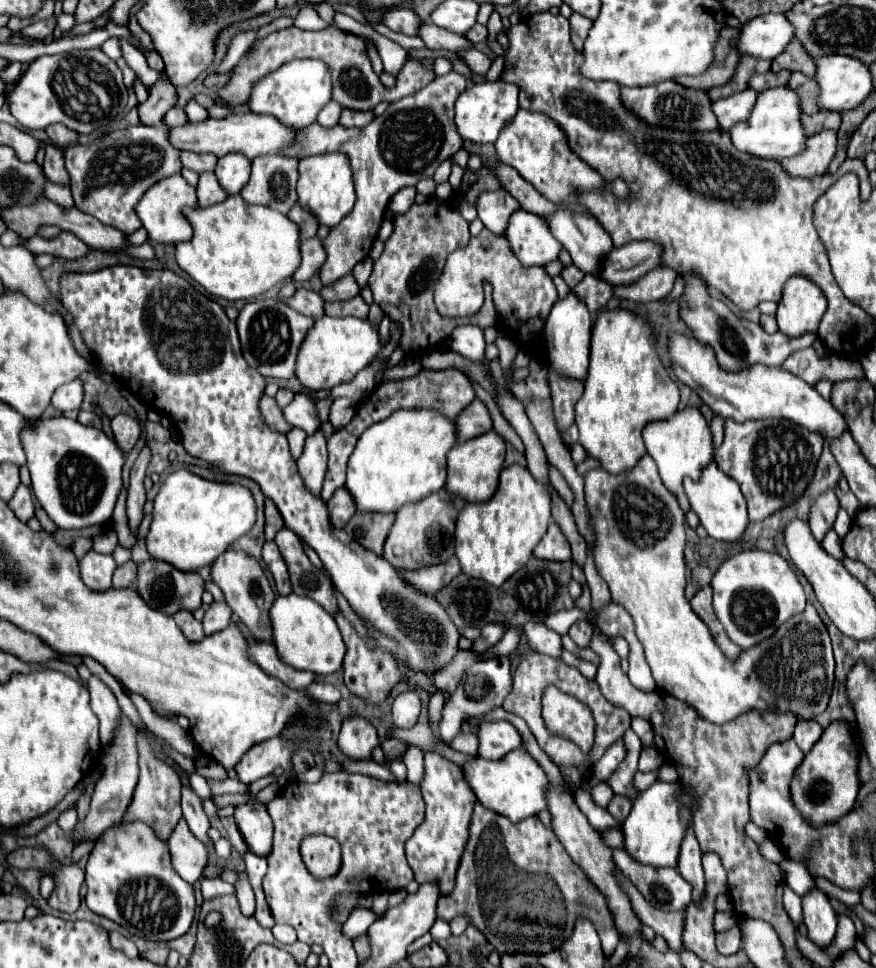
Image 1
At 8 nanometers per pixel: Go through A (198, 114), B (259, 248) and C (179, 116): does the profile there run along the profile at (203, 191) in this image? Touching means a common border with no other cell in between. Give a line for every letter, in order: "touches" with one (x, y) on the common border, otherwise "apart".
A: apart
B: touches (213, 204)
C: apart

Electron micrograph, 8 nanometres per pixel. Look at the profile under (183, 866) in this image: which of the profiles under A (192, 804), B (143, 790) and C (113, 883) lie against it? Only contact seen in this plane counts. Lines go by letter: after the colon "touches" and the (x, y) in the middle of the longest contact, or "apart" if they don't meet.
A: touches (194, 834)
B: touches (174, 829)
C: touches (173, 866)

